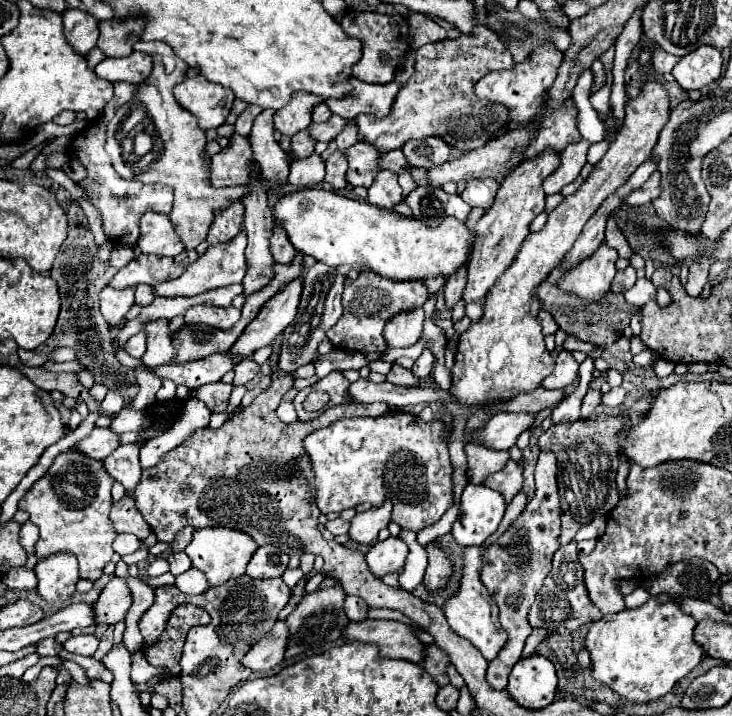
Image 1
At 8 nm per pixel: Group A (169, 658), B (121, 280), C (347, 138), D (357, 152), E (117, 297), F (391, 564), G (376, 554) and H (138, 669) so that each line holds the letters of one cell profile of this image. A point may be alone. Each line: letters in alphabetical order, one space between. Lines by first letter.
A
B
C
D
E
F G
H

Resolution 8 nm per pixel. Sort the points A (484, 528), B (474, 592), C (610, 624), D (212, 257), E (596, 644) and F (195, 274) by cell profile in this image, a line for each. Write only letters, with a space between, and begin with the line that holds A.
A
B
C E
D F

